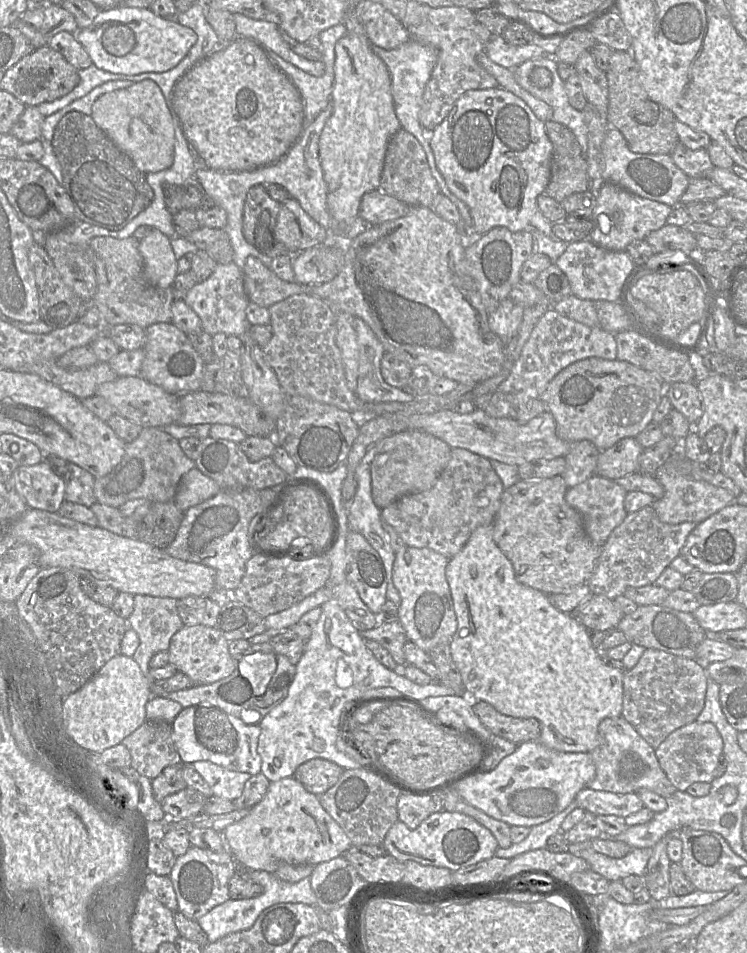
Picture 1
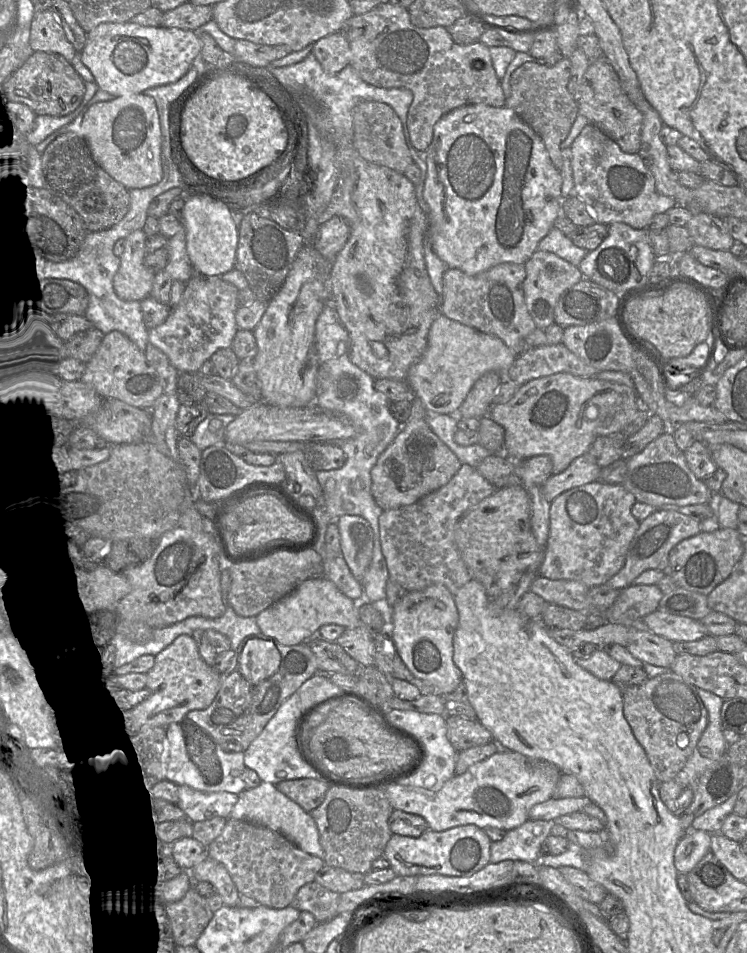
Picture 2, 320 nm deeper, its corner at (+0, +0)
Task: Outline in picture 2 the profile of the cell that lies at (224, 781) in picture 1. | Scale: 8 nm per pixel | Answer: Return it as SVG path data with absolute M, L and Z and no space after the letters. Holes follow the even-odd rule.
M179 786L179 805L193 823L214 817L230 818L238 799L239 795L229 792L202 792Z

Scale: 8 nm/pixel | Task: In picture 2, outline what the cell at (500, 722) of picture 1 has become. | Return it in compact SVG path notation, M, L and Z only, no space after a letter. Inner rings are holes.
M446 716L446 726L448 740L457 752L494 741L492 733L478 720Z

